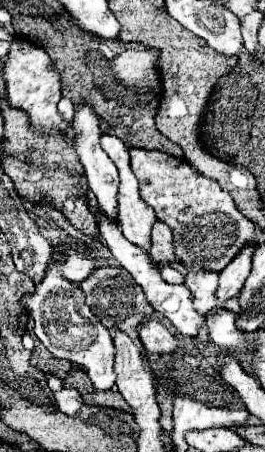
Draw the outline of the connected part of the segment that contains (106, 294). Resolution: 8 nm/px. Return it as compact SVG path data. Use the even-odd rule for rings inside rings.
M100 267L86 281L82 281L80 285L82 285L82 291L86 293L86 303L104 321L104 325L108 329L112 329L112 327L116 329L118 327L118 315L128 315L126 321L120 319L120 323L122 323L122 329L126 333L130 333L138 325L138 315L144 315L148 319L154 313L152 305L142 295L142 289L138 289L138 283L130 277L130 273L126 273L120 267Z

